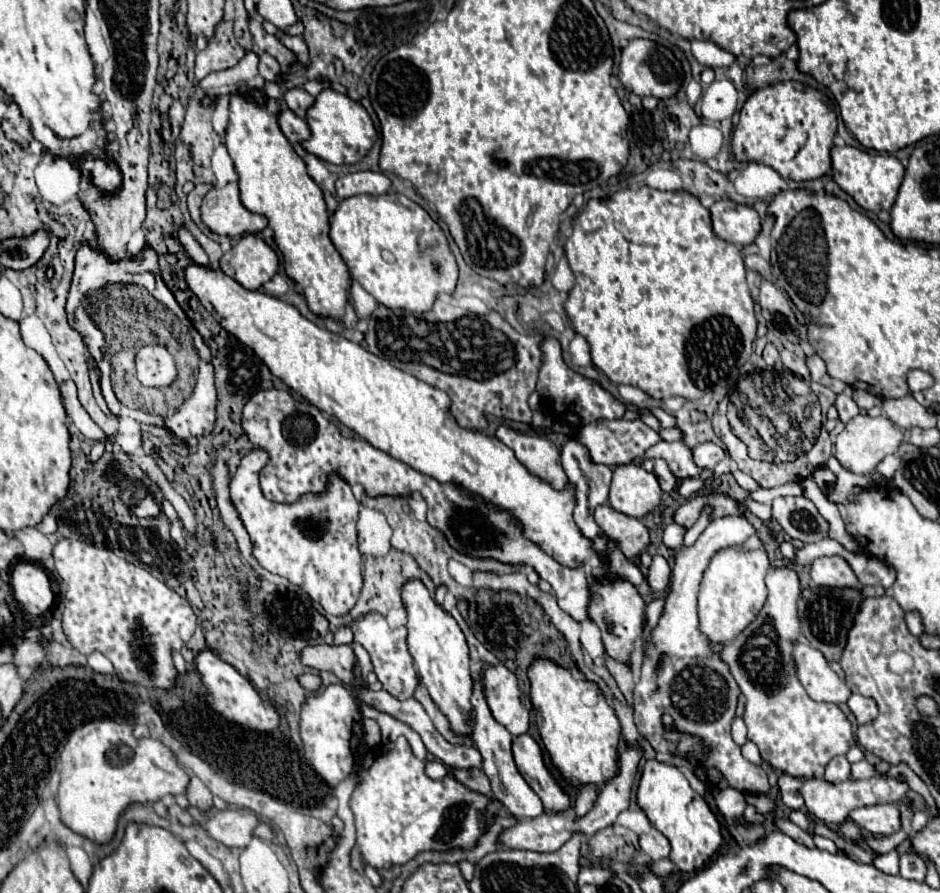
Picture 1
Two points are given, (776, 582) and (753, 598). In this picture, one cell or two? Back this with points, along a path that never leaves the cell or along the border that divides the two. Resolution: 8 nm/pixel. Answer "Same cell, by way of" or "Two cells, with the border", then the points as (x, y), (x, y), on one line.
Two cells, with the border (724, 646), (733, 641), (737, 635), (740, 635), (761, 612), (768, 597), (765, 579), (770, 568)

